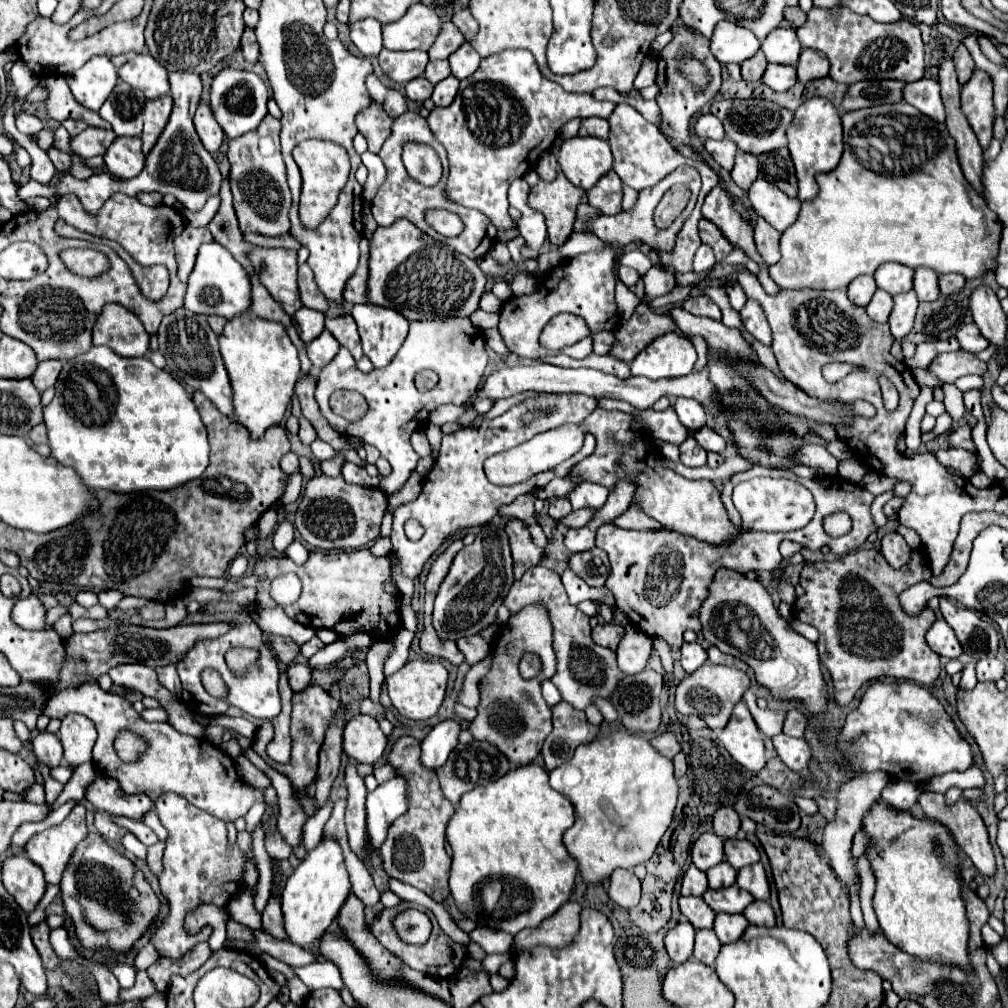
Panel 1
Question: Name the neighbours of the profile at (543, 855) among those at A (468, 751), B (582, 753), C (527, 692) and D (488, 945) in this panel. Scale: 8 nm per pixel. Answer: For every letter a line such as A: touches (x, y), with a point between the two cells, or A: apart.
A: touches (484, 786)
B: touches (570, 826)
C: touches (522, 765)
D: touches (495, 929)

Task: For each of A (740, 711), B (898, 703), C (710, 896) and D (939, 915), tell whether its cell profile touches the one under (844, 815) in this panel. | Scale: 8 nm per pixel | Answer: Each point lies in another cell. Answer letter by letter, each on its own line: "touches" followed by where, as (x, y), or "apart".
A: apart
B: touches (872, 772)
C: apart
D: touches (867, 811)

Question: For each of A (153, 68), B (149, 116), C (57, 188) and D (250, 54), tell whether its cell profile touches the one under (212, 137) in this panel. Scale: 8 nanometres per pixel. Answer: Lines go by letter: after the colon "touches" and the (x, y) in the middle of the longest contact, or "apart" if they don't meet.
A: apart
B: apart
C: touches (198, 134)
D: apart

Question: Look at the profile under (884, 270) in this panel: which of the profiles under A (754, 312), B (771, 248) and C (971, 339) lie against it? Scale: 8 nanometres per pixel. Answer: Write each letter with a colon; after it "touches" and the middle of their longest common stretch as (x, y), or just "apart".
A: apart
B: apart
C: apart

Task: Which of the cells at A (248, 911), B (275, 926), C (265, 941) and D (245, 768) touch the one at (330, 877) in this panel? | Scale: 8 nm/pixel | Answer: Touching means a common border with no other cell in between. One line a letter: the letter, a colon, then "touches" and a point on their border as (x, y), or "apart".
A: apart
B: touches (282, 917)
C: touches (295, 943)
D: apart

